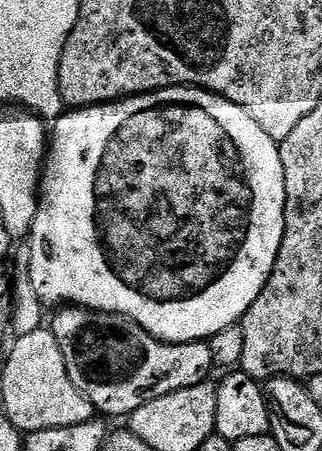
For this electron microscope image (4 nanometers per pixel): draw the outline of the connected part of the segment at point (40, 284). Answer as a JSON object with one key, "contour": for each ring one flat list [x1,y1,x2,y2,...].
{"contour":[[164,87,161,91,133,95,131,99,114,103,101,103,99,107,72,109,61,115,50,127,50,142,38,198,40,204,26,243,30,253,26,274,40,302,124,315,164,343,198,343,222,329,237,326,250,305,254,305,258,293,262,293,274,269,284,236,286,181,278,144,268,136,266,129,262,129,262,125,258,125,258,121,254,121,254,117,250,117,250,113,246,113,246,109,199,87]]}

